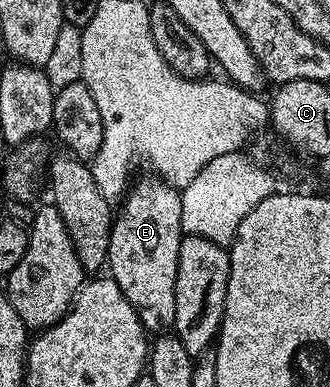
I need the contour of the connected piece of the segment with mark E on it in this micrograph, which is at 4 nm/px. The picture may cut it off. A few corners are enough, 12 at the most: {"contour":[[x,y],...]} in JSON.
{"contour":[[133,183],[107,271],[149,333],[174,322],[180,192]]}

